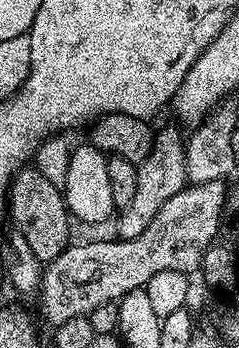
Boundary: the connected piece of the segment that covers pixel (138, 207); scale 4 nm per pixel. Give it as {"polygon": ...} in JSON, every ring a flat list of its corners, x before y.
{"polygon":[[160,129,156,135,156,142,150,151,150,155,146,155,146,159,138,166,138,191,134,191,134,199,130,199,130,207,119,210,118,216,115,218,116,229,119,240,132,240,135,236,141,235,149,226,150,221,154,219,154,215,158,214,163,206,174,195,179,193,188,185,186,179,186,155,184,154,185,138,180,137,181,130,176,129]]}

